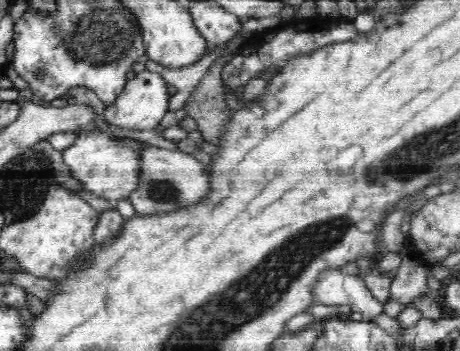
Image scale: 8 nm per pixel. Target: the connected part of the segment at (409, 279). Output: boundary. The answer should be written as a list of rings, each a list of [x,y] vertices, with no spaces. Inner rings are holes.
[[[407,248],[399,251],[402,265],[396,269],[398,273],[391,281],[390,297],[400,303],[408,304],[412,299],[422,299],[428,295],[430,289],[426,284],[427,269],[408,257]]]

